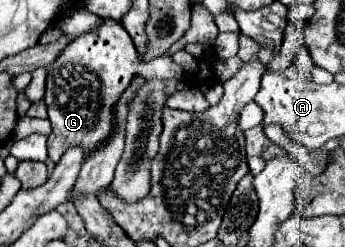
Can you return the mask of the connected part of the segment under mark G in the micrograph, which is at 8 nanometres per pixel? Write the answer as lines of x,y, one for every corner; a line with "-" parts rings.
101,18
95,30
79,34
65,46
65,50
47,66
47,92
45,102
49,106
49,120
53,134
47,142
49,158
57,162
67,146
81,144
89,154
95,150
113,130
113,106
123,90
131,84
133,74
141,72
137,50
129,34
119,20

